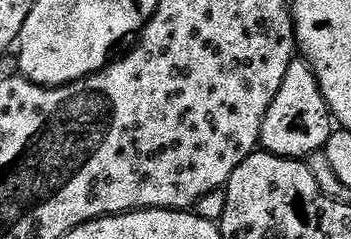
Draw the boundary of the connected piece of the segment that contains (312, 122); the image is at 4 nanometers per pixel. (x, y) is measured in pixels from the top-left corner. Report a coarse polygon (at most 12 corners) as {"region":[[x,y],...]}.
{"region":[[305,59],[268,107],[261,148],[309,158],[325,150],[330,108]]}

